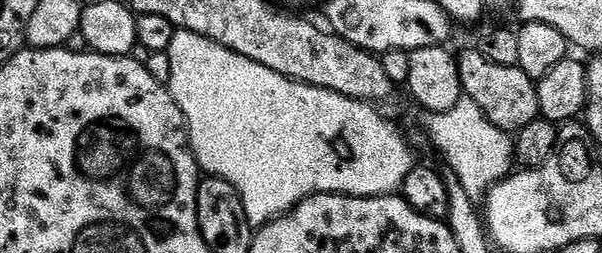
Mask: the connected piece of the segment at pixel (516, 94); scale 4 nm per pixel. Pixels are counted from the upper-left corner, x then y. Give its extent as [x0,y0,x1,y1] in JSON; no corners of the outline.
[457,48,539,132]

